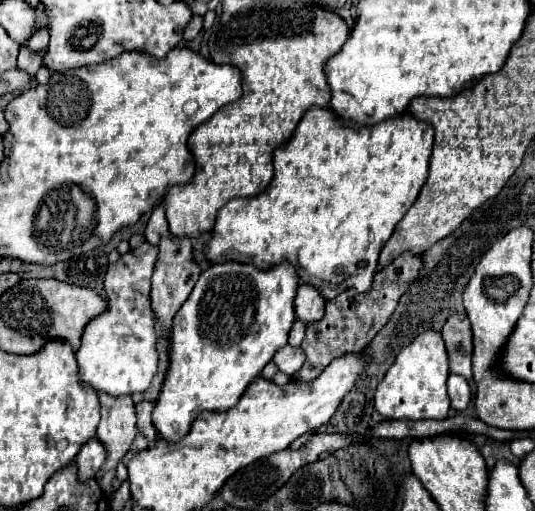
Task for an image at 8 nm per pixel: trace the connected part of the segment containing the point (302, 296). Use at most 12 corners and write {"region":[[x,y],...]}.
{"region":[[301,284],[295,314],[303,322],[321,320],[325,298]]}

